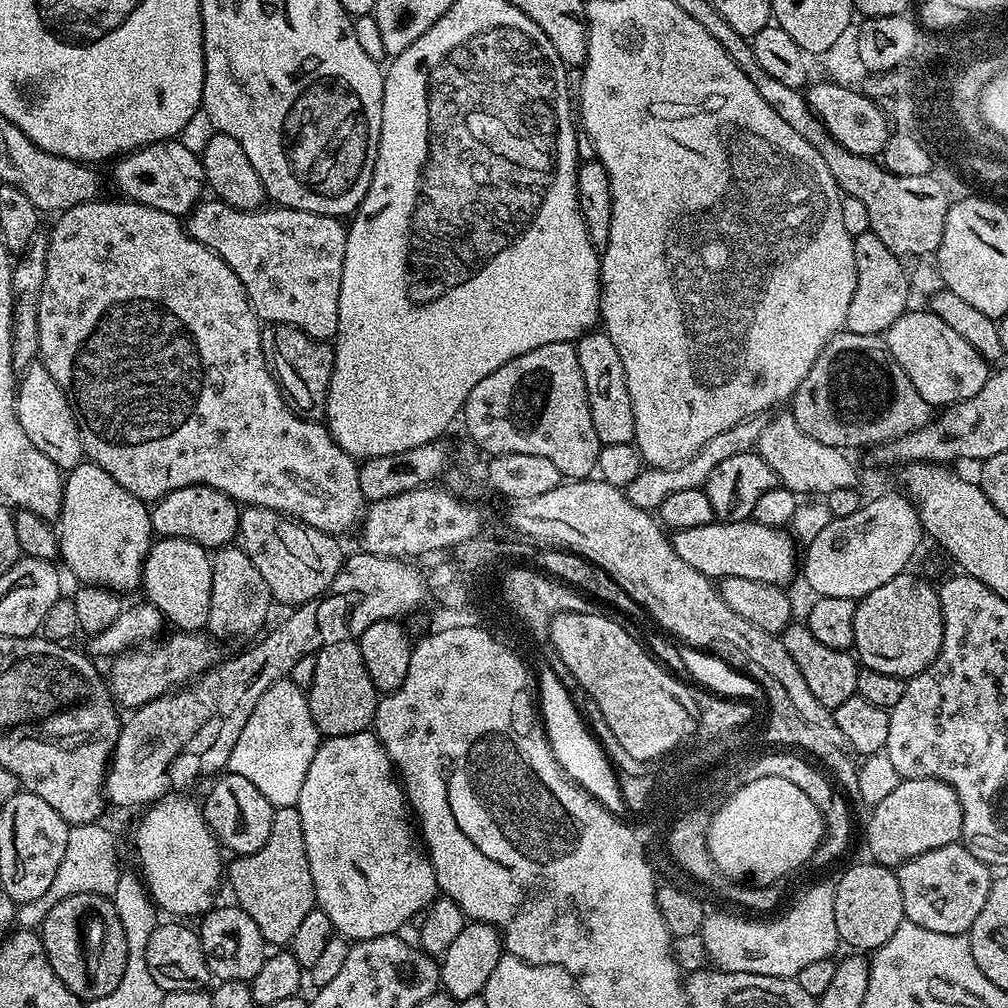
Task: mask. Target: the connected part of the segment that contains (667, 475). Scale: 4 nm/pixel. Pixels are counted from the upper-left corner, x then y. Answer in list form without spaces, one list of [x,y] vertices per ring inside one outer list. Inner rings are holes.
[[[763,415],[750,416],[748,419],[738,422],[738,426],[730,426],[730,430],[722,430],[722,434],[710,438],[710,442],[706,442],[706,446],[702,446],[702,450],[698,450],[698,454],[694,454],[694,458],[690,458],[678,466],[645,467],[644,471],[638,474],[638,478],[634,478],[634,482],[630,482],[630,486],[623,488],[625,498],[634,502],[634,506],[638,506],[638,510],[655,513],[662,506],[662,502],[666,502],[666,498],[670,498],[670,494],[675,494],[678,490],[703,488],[713,470],[721,462],[726,462],[726,458],[734,458],[734,454],[746,454],[759,445],[765,423]]]

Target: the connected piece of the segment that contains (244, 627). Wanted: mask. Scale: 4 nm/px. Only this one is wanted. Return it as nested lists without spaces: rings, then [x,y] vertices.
[[[225,546],[215,549],[212,556],[210,618],[207,631],[220,642],[248,639],[251,641],[261,635],[271,608],[274,608],[274,601],[270,594],[270,586],[266,586],[262,574],[258,574],[258,566],[250,562],[243,547]]]

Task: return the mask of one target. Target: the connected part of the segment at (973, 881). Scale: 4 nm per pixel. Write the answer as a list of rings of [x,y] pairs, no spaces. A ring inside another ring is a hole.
[[[960,842],[938,846],[938,850],[926,850],[926,854],[918,854],[918,858],[910,858],[900,865],[895,873],[902,890],[904,919],[926,930],[955,936],[971,932],[974,918],[978,918],[982,906],[986,906],[994,879],[989,865],[974,858]]]

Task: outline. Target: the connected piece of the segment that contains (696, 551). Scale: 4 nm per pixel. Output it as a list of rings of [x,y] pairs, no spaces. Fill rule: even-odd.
[[[730,520],[713,522],[706,526],[694,526],[690,530],[673,531],[670,539],[672,549],[686,562],[694,566],[709,578],[750,578],[754,582],[788,586],[792,575],[798,572],[798,552],[796,544],[788,537],[789,533],[782,528],[762,526],[755,520]]]

